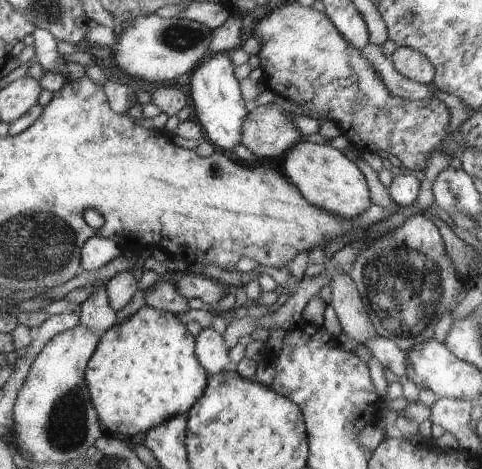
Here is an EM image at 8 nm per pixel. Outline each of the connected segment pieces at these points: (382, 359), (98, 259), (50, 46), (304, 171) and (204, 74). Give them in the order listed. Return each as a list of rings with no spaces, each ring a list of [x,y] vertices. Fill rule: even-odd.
[[[375,335],[363,343],[370,349],[372,356],[376,358],[385,368],[398,377],[407,377],[405,366],[405,352],[402,351],[394,342],[382,336]]]
[[[95,235],[82,246],[80,269],[97,271],[123,254],[114,240]]]
[[[35,28],[32,32],[34,36],[34,48],[38,63],[40,63],[46,71],[52,73],[60,73],[64,77],[68,76],[67,65],[68,61],[63,59],[63,56],[57,50],[56,38],[48,30]]]
[[[303,138],[297,146],[286,152],[282,166],[286,178],[298,188],[309,204],[344,221],[358,217],[373,204],[370,188],[358,166],[352,160],[348,160],[343,152],[330,145],[314,144]]]
[[[212,53],[192,72],[190,98],[196,118],[203,129],[206,140],[219,148],[220,152],[233,152],[242,143],[242,126],[249,111],[241,94],[230,54]]]

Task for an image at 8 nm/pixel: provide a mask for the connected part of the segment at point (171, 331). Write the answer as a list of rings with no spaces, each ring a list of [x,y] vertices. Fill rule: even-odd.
[[[144,305],[136,314],[126,318],[120,324],[117,322],[109,330],[101,335],[98,347],[94,355],[88,362],[85,374],[85,384],[88,390],[90,403],[93,405],[94,411],[97,413],[98,419],[103,426],[104,431],[110,436],[136,436],[138,433],[148,433],[152,428],[173,419],[174,416],[186,415],[188,410],[202,397],[206,389],[209,377],[206,370],[200,365],[195,354],[195,337],[187,330],[179,318],[171,313],[157,310],[156,308]]]

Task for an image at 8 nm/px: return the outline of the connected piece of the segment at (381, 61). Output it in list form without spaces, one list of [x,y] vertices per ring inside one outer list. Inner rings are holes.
[[[369,43],[362,51],[362,55],[369,60],[383,79],[384,85],[396,97],[410,101],[432,99],[432,88],[426,84],[419,84],[401,76],[392,65],[389,58],[382,53],[380,45]]]

